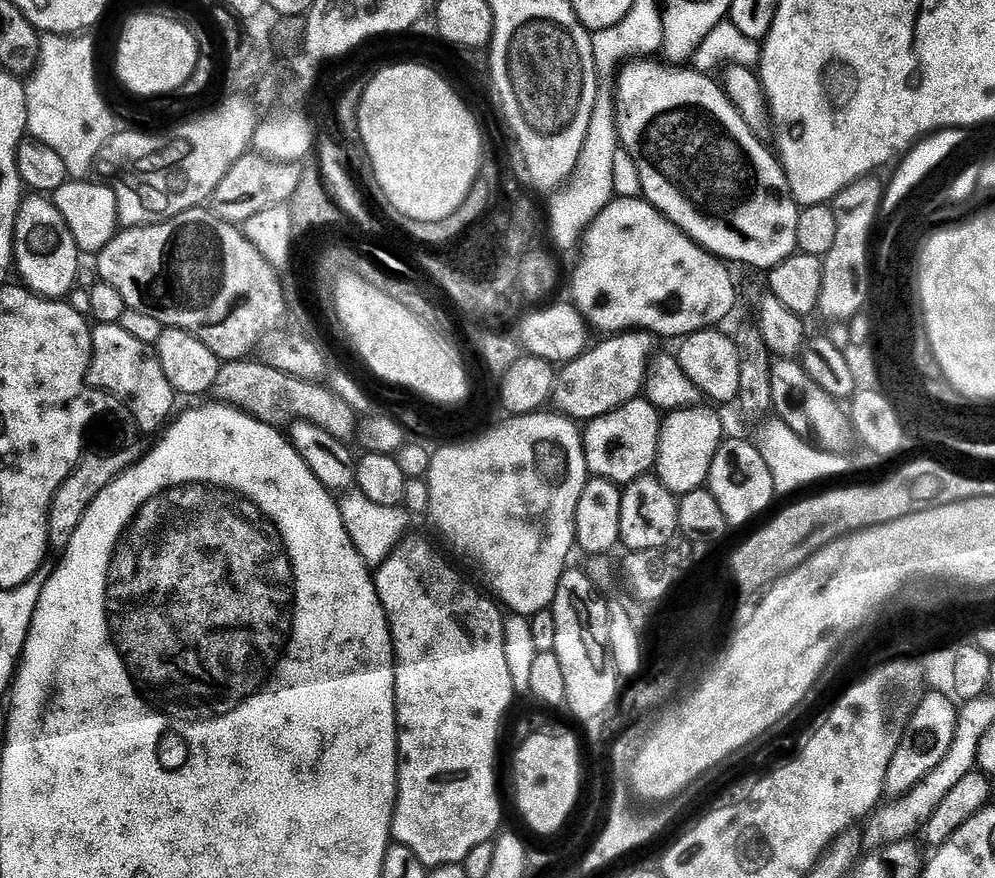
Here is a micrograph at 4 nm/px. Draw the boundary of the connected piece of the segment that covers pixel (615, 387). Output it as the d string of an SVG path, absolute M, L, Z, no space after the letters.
M629 330L601 340L604 341L597 348L589 347L579 358L563 365L555 377L555 387L550 397L551 403L556 403L557 413L576 422L589 422L599 416L608 415L624 404L637 399L645 385L650 357L654 352L653 337L643 330Z

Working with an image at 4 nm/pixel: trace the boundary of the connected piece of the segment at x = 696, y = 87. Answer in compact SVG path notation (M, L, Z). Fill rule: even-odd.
M641 59L641 64L628 62L620 68L622 69L620 81L617 82L616 94L614 93L616 131L619 133L619 143L622 145L623 151L628 152L630 158L634 158L634 162L638 166L642 193L647 190L650 178L662 178L662 180L654 180L654 184L660 184L660 182L664 186L672 186L672 184L666 184L668 180L662 176L662 172L654 172L646 164L646 158L642 154L638 154L638 146L636 146L638 138L644 138L644 132L648 132L648 130L690 130L684 119L684 115L688 112L688 104L696 104L692 108L691 115L693 117L705 116L714 126L714 130L720 130L724 137L740 138L756 160L769 160L774 155L769 147L766 148L759 141L761 139L757 133L752 132L750 126L746 126L740 111L728 103L723 87L717 81L715 84L711 80L713 79L711 75L697 72L688 66L659 68L658 65L650 64L646 60L648 59ZM641 178L646 178L646 180L641 180Z

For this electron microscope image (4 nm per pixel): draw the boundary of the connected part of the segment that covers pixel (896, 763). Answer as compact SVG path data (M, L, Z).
M932 690L929 693L929 696L921 698L920 705L913 710L912 717L908 720L908 729L905 730L900 745L897 748L895 745L891 749L888 769L884 774L885 793L903 794L908 792L928 772L939 765L952 746L958 715L957 705L950 703L941 692Z

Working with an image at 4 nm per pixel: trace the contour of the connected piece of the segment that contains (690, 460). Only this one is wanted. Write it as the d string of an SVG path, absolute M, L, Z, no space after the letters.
M697 406L669 411L661 419L654 475L662 487L677 497L705 487L714 454L726 439L719 411Z

